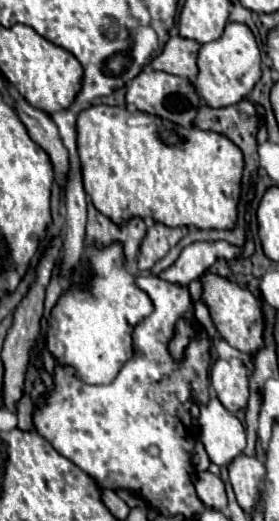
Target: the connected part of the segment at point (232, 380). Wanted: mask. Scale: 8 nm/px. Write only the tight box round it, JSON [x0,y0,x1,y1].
[210,359,246,413]

